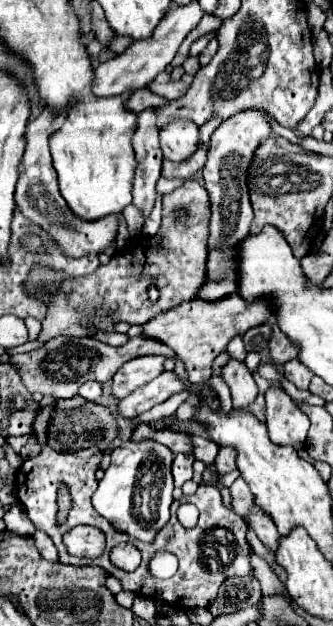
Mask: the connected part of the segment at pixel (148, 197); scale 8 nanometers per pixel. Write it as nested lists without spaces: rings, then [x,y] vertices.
[[[147,107],[139,113],[137,131],[133,135],[133,147],[137,153],[139,169],[133,183],[133,205],[149,217],[157,199],[157,181],[161,177],[161,145],[159,145],[159,129],[157,129],[157,107]]]

